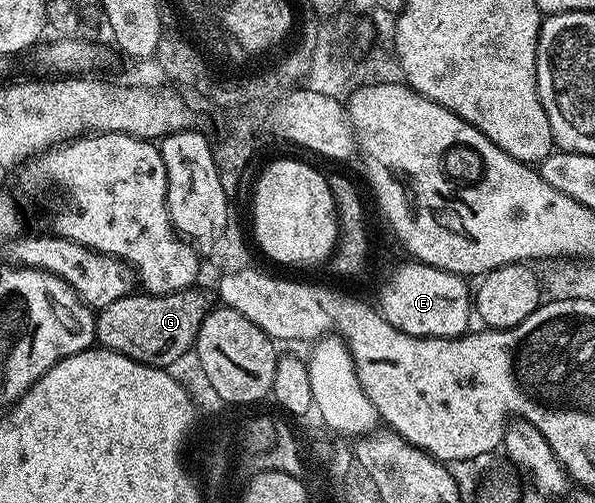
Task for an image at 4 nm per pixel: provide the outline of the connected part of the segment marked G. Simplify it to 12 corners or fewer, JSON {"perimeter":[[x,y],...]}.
{"perimeter":[[195,291],[125,295],[95,339],[154,368],[192,351],[209,311]]}

